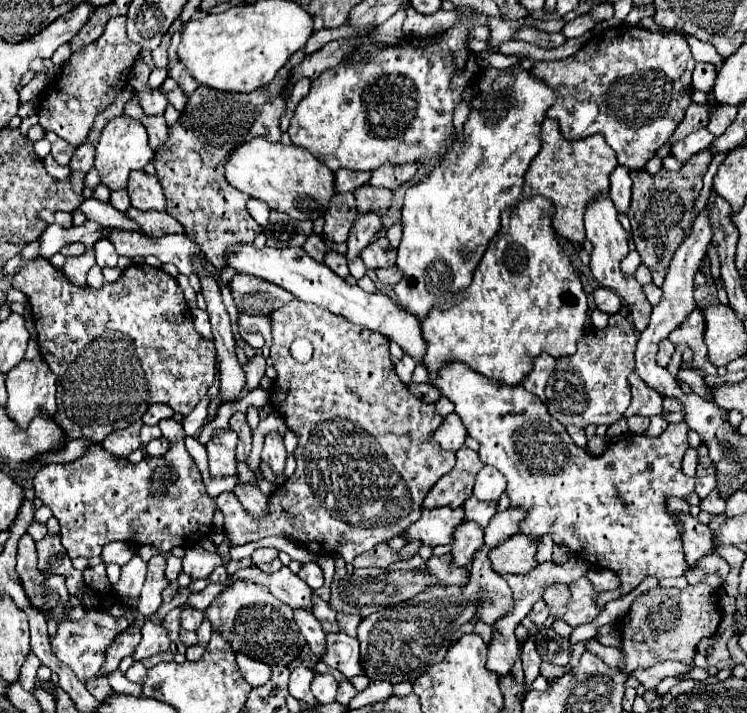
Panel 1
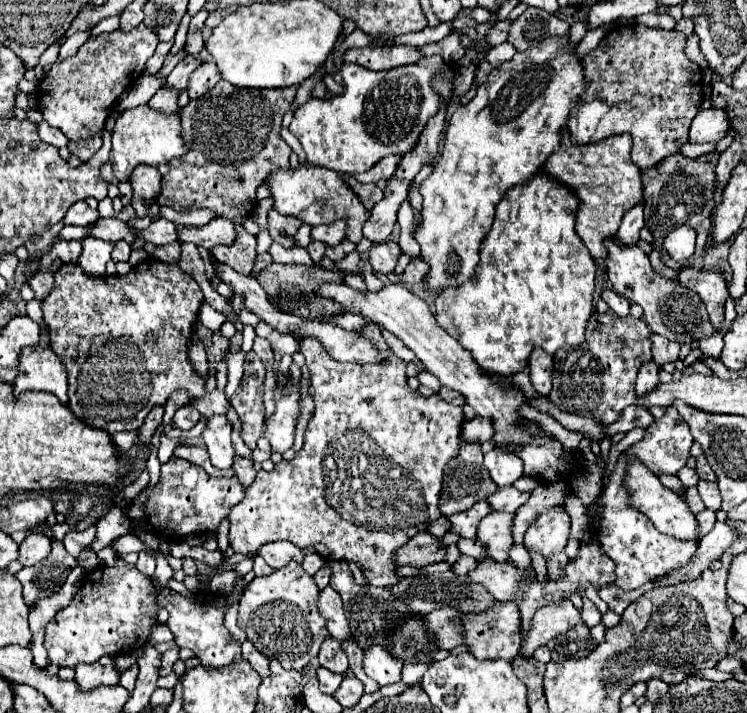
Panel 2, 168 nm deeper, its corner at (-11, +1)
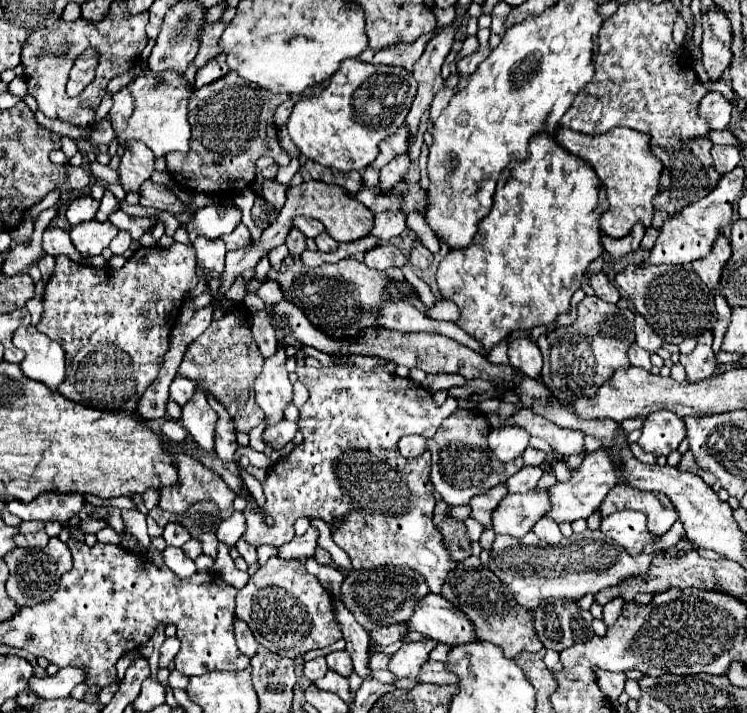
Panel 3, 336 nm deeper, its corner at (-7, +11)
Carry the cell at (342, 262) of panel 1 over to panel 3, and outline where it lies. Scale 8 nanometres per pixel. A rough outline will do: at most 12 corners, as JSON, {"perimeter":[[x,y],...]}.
{"perimeter":[[326,232],[318,234],[314,242],[320,252],[334,252],[338,242]]}

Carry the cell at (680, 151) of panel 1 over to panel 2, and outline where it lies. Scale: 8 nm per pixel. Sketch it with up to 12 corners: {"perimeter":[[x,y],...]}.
{"perimeter":[[702,110],[692,120],[690,142],[716,144],[726,136],[724,110]]}

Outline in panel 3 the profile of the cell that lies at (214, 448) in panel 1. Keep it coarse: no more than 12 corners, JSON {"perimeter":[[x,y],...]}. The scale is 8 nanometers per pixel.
{"perimeter":[[196,390],[180,414],[182,426],[204,448],[214,448],[216,412]]}

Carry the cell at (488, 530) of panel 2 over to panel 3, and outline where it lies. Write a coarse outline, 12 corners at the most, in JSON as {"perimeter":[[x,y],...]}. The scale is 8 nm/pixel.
{"perimeter":[[548,490],[508,494],[494,532],[522,538],[548,512]]}

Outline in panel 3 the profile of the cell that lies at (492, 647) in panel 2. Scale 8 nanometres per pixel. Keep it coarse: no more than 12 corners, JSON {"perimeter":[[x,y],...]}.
{"perimeter":[[428,592],[406,624],[446,644],[476,640],[448,600]]}

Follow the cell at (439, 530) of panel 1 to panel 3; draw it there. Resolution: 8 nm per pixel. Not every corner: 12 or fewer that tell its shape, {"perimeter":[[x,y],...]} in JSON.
{"perimeter":[[506,484],[474,496],[472,518],[492,528],[492,512],[508,494]]}

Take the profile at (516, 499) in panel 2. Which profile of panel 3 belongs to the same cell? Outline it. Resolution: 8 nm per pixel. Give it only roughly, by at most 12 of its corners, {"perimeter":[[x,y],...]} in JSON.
{"perimeter":[[522,466],[506,480],[510,492],[536,488],[544,470]]}

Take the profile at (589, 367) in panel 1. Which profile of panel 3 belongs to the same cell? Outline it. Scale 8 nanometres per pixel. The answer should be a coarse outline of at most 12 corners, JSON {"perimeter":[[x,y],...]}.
{"perimeter":[[598,296],[538,338],[544,386],[574,400],[630,366],[634,312]]}

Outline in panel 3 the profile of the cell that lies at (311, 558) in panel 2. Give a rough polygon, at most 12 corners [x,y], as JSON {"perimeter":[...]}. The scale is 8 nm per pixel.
{"perimeter":[[308,558],[306,570],[318,576],[332,596],[340,594],[346,575]]}

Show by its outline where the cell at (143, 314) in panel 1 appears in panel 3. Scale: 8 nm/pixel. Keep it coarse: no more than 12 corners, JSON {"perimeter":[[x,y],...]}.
{"perimeter":[[188,244],[120,270],[56,256],[38,330],[58,392],[134,412],[184,296]]}

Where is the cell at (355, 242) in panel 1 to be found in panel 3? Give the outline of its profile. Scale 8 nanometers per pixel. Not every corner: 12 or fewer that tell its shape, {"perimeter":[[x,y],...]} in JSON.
{"perimeter":[[400,154],[380,170],[384,192],[406,176],[408,154]]}

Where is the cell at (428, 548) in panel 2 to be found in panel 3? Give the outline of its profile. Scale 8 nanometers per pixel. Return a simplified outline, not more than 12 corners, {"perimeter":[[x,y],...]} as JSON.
{"perimeter":[[438,502],[434,524],[444,534],[448,552],[462,562],[470,556],[464,522]]}

